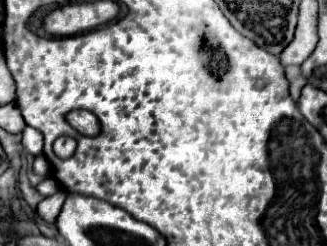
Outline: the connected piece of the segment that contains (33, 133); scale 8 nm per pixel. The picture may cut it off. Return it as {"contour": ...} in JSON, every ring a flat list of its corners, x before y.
{"contour":[[24,128,21,142,24,150,29,154,36,156,43,152,43,135,34,128]]}

